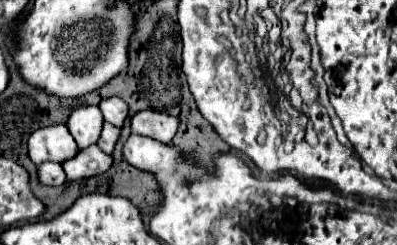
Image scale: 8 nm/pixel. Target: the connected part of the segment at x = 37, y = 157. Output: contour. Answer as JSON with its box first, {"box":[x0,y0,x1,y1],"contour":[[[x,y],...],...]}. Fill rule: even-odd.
{"box":[28,125,80,165],"contour":[[[52,125],[52,127],[42,127],[32,133],[28,141],[28,151],[30,151],[30,159],[36,165],[40,165],[46,161],[64,163],[76,157],[76,151],[80,149],[76,141],[72,139],[66,125]]]}

